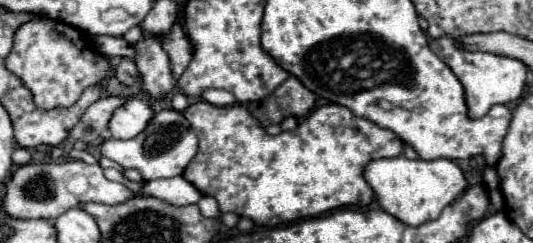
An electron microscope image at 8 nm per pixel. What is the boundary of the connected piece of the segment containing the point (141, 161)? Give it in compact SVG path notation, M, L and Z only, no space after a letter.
M161 110L161 112L153 114L147 128L139 136L135 136L131 140L109 138L107 142L103 142L101 154L115 160L123 168L139 170L143 180L173 178L173 176L181 176L185 166L197 154L197 136L195 136L191 124L185 120L185 116L181 112Z

